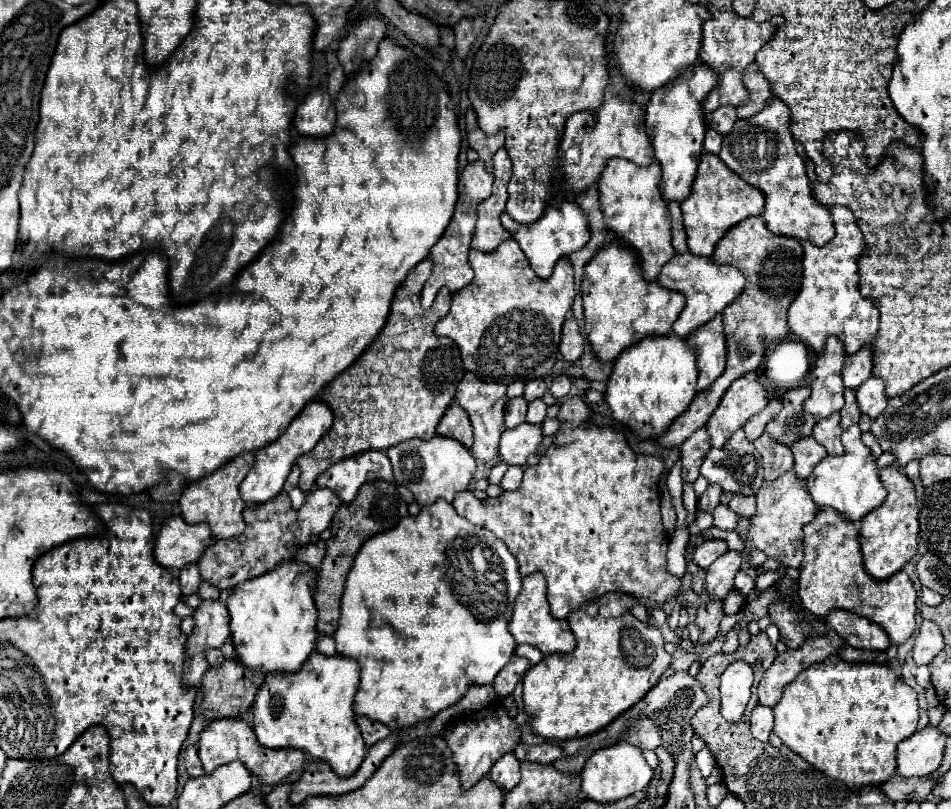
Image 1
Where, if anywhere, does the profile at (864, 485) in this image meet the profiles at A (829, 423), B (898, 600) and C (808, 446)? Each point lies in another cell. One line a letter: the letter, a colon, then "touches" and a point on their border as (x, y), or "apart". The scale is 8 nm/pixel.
A: touches (841, 444)
B: touches (839, 515)
C: touches (815, 467)

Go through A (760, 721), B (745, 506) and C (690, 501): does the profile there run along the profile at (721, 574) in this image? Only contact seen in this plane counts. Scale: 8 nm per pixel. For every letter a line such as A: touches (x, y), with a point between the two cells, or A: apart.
A: apart
B: apart
C: apart

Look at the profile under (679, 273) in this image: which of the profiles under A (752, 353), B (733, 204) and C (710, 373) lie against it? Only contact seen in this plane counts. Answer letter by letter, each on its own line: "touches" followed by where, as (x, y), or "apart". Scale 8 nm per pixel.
A: touches (738, 271)
B: touches (698, 255)
C: touches (704, 325)

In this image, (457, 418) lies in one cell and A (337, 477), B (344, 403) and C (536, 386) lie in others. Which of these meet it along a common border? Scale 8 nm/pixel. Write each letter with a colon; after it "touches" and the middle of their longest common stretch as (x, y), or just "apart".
A: apart
B: touches (442, 416)
C: apart

